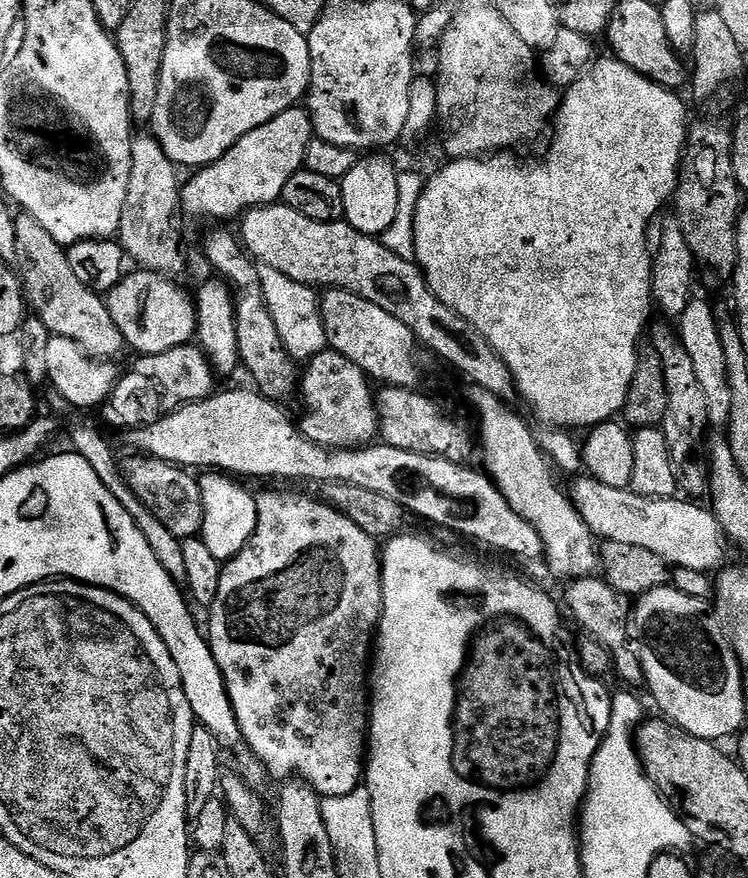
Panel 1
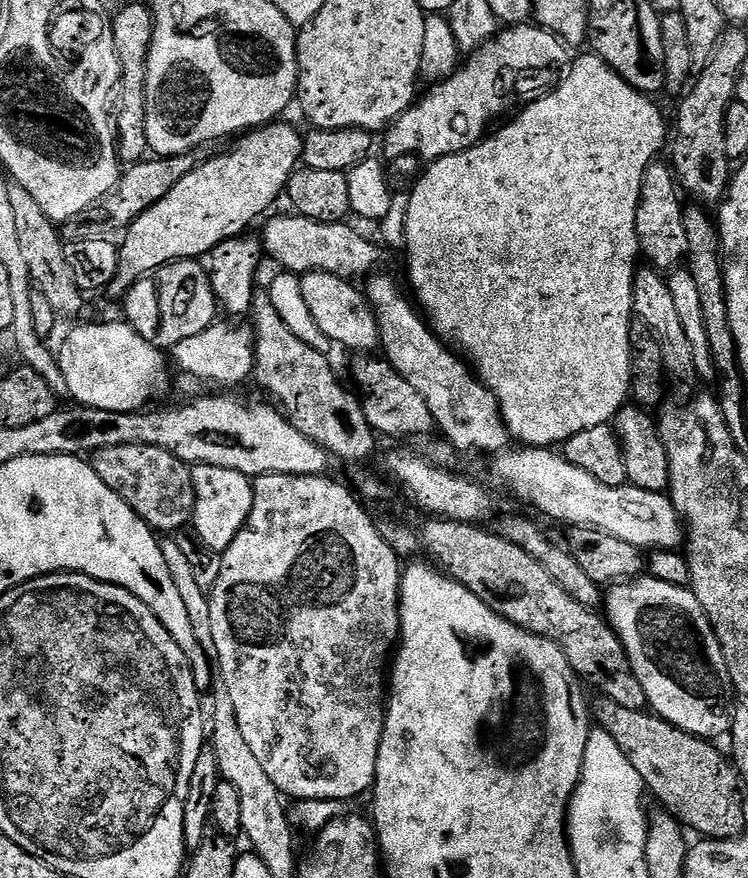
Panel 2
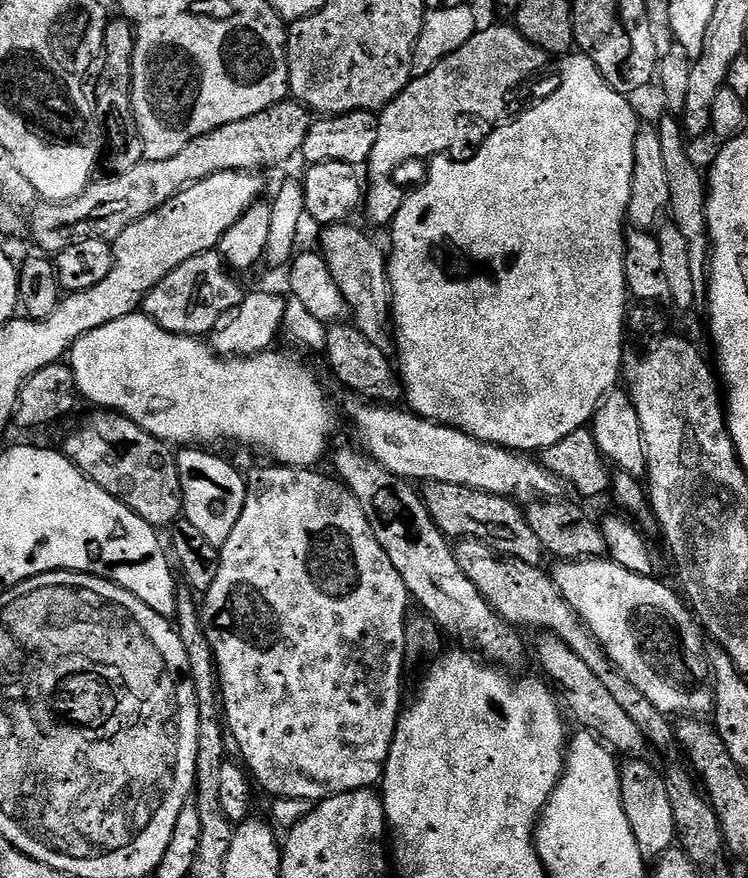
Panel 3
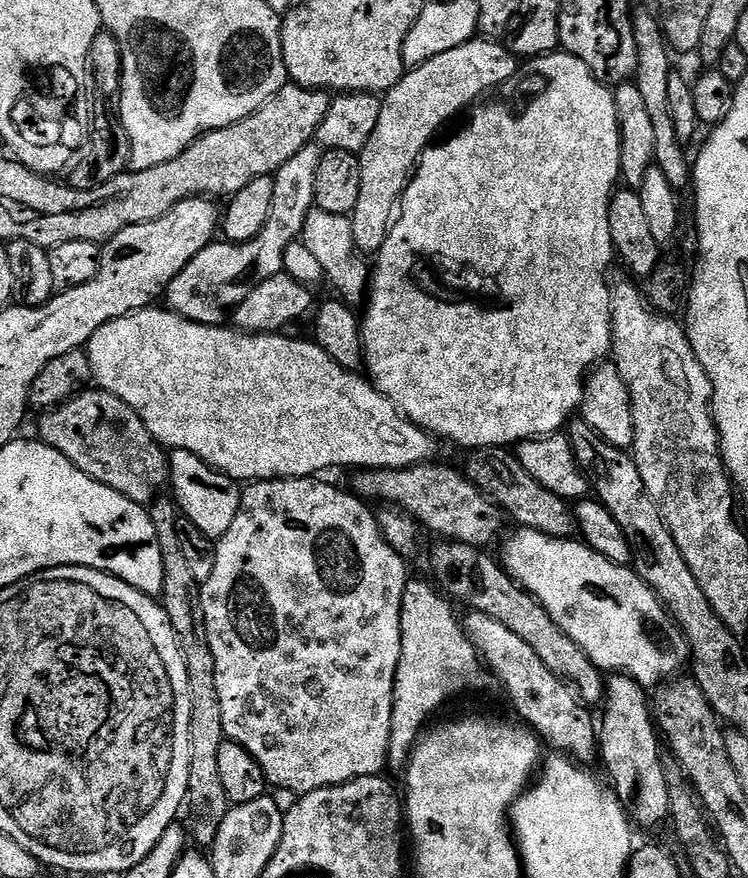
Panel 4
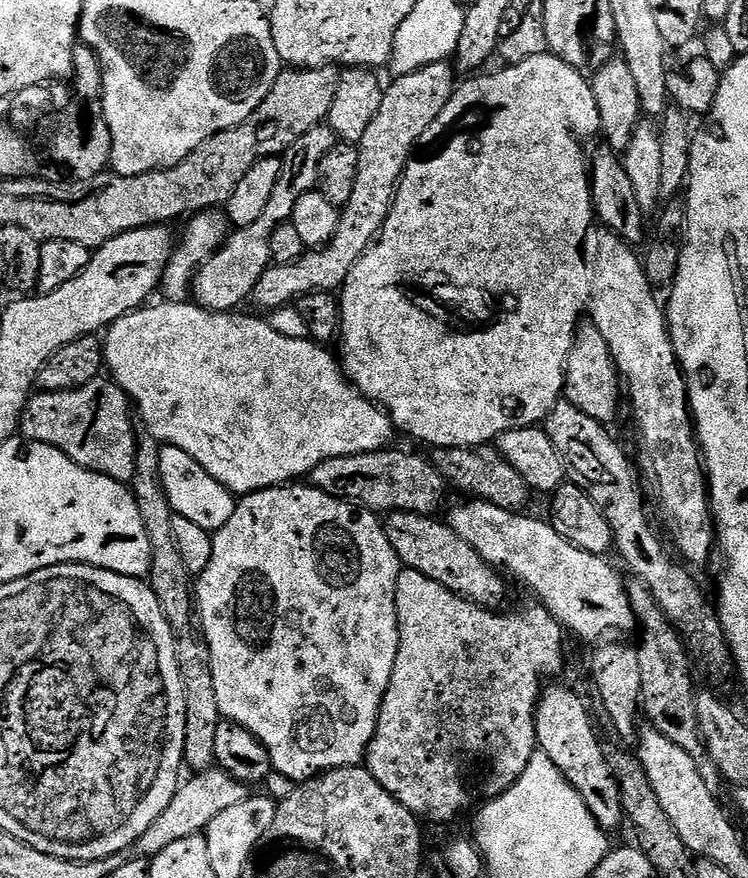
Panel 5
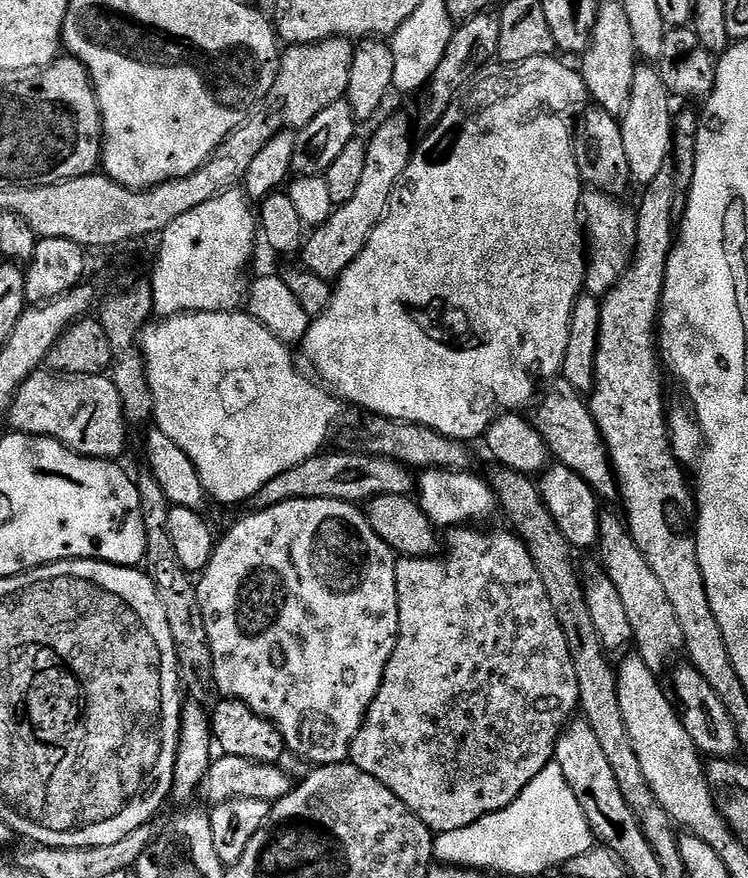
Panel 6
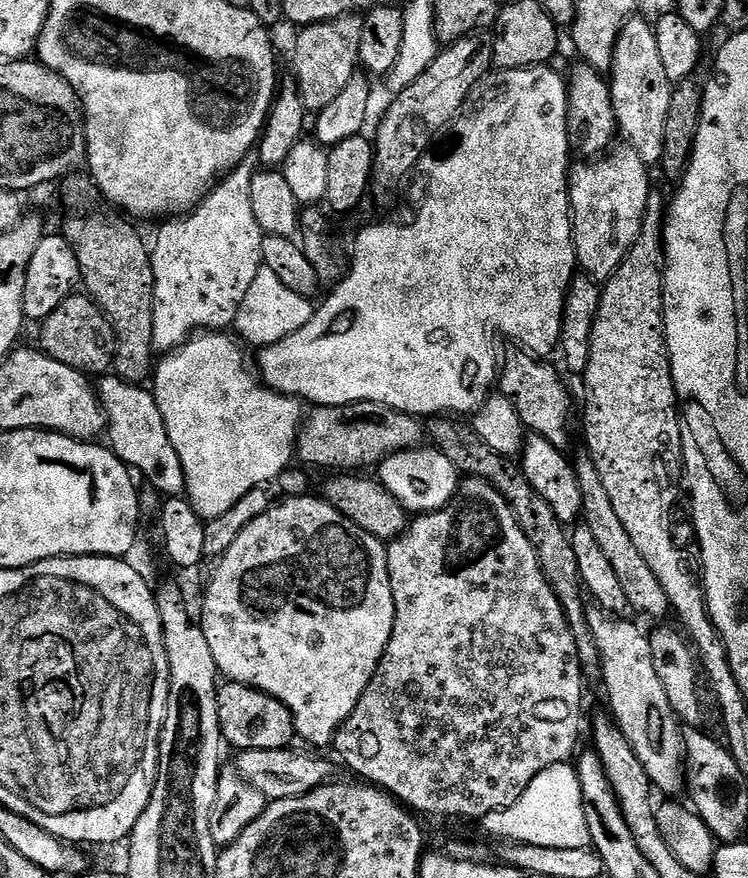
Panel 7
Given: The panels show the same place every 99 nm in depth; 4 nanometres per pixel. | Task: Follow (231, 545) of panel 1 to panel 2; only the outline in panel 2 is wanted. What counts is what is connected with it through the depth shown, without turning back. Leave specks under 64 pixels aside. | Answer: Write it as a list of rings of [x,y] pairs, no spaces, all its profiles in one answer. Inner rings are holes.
[[[198,464],[192,468],[196,505],[192,515],[191,527],[206,542],[210,550],[224,553],[238,538],[242,526],[247,522],[252,509],[252,480],[238,470],[226,470],[222,466]]]

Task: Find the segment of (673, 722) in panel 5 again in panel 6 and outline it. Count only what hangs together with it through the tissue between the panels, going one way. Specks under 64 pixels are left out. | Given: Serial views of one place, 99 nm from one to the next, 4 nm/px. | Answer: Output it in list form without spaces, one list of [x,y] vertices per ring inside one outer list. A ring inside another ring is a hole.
[[[608,512],[599,517],[596,525],[598,559],[622,598],[626,618],[630,618],[635,655],[642,658],[652,673],[660,674],[668,663],[671,665],[677,659],[676,655],[684,652],[682,626],[678,626],[678,618],[674,618],[674,606],[670,606],[670,598],[666,598],[662,582],[658,582],[654,570],[650,570],[650,562],[646,562],[642,550],[638,550],[634,538],[628,532],[627,523],[617,516]]]

